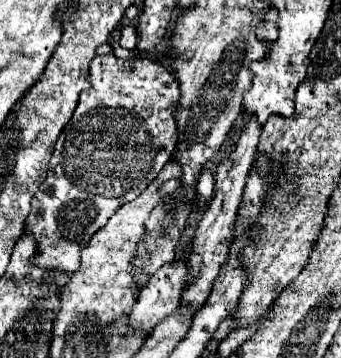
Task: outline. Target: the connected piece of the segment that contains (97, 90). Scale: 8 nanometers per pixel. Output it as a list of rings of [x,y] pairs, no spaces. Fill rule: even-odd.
[[[164,52],[134,60],[120,60],[114,54],[96,56],[90,68],[92,90],[80,94],[74,116],[58,136],[50,158],[48,176],[34,194],[32,210],[26,218],[26,232],[32,232],[32,236],[38,240],[34,264],[48,270],[58,268],[62,272],[76,272],[80,268],[80,250],[86,246],[92,234],[108,222],[118,206],[142,194],[142,190],[174,156],[178,142],[174,114],[180,100],[180,86],[176,74],[172,70],[164,70]]]

